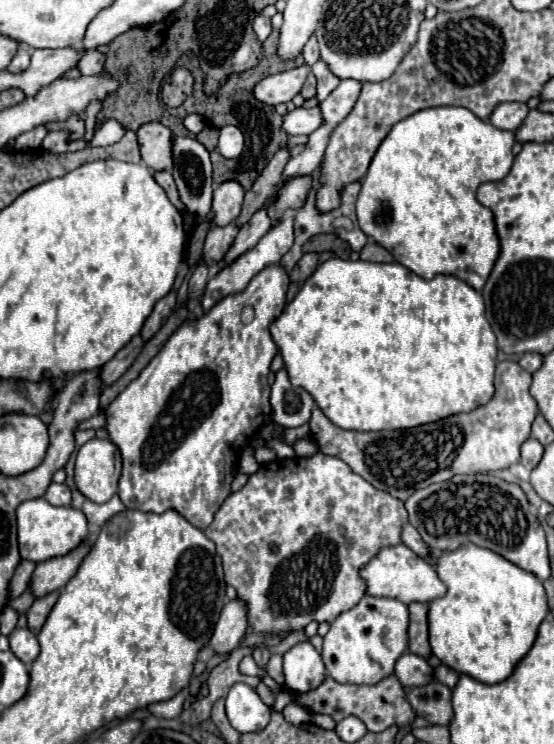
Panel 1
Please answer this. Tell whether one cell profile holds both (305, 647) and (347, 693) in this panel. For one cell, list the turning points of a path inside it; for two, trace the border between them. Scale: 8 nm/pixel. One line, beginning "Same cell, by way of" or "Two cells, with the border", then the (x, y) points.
Two cells, with the border (295, 693), (311, 692), (313, 689), (316, 689), (318, 688), (318, 686), (320, 686), (321, 681), (324, 681), (327, 675)

